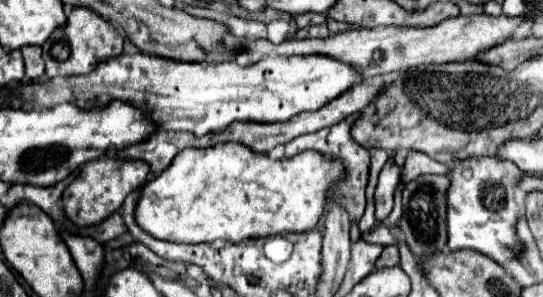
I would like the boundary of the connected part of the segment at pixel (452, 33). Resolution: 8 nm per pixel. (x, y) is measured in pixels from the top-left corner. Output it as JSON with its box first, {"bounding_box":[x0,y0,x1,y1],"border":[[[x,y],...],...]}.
{"bounding_box":[241,16,525,78],"border":[[[457,16],[447,18],[433,28],[413,28],[413,26],[377,26],[377,28],[355,28],[345,30],[335,36],[317,38],[317,40],[285,40],[281,44],[271,44],[269,40],[251,40],[241,44],[241,52],[249,56],[249,62],[255,64],[263,56],[269,54],[285,54],[285,56],[313,56],[325,54],[329,58],[337,58],[361,74],[361,78],[371,78],[377,74],[389,72],[405,72],[413,66],[421,64],[443,64],[443,62],[461,62],[473,60],[479,52],[489,50],[511,36],[515,26],[519,26],[525,18],[507,18],[507,16]]]}

